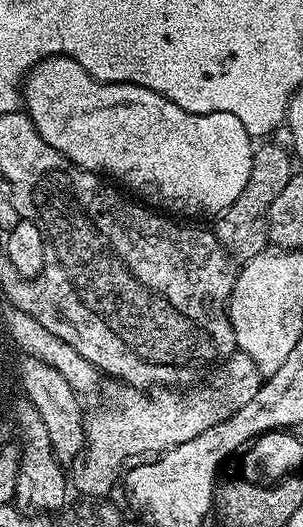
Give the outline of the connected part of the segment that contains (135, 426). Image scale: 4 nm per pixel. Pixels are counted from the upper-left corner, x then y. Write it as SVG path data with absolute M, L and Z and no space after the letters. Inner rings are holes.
M240 350L235 351L234 354L231 357L229 357L228 360L224 362L223 369L225 369L226 374L229 375L230 382L233 383L233 388L227 389L226 392L212 392L211 389L199 388L200 386L194 387L192 390L189 390L189 391L194 390L194 392L189 392L186 394L186 396L184 396L184 394L181 393L181 392L184 392L181 390L157 390L152 393L152 395L154 394L153 400L148 400L148 398L145 397L148 395L146 395L144 391L138 390L136 388L131 388L129 387L128 384L118 383L116 385L117 389L115 389L114 392L111 393L109 396L109 408L103 409L102 412L95 413L94 416L90 418L90 420L88 417L87 423L84 425L83 451L79 459L76 461L76 463L72 465L72 468L71 468L72 487L74 484L74 486L77 487L78 490L81 491L82 494L85 496L101 496L97 498L108 497L105 495L107 495L108 492L112 490L113 483L115 483L117 480L117 475L119 475L119 477L122 475L123 467L121 468L121 463L123 463L124 460L129 460L132 458L132 456L141 456L137 458L145 458L149 456L147 455L148 452L153 452L152 454L162 454L173 447L179 446L183 442L188 442L191 440L191 438L195 438L196 435L202 434L205 430L210 429L210 427L215 425L215 423L223 422L223 420L227 419L228 416L232 415L233 412L247 405L247 402L249 402L251 398L254 398L255 394L259 394L259 390L263 383L263 377L262 377L261 371L259 370L259 366L257 365L256 362L254 362L254 360L252 360L251 357L249 357L247 353Z

